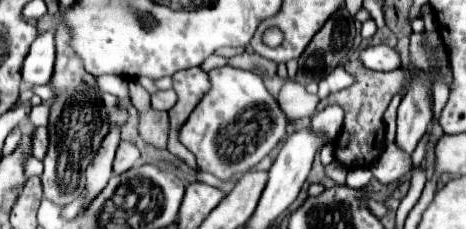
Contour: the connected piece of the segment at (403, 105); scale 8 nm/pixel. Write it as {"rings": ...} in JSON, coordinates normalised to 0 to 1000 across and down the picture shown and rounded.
{"rings":[[[884,358],[876,410],[854,463],[854,559],[850,629],[871,672],[884,672],[901,603],[918,576],[927,524],[923,489],[923,402],[901,358]]]}

